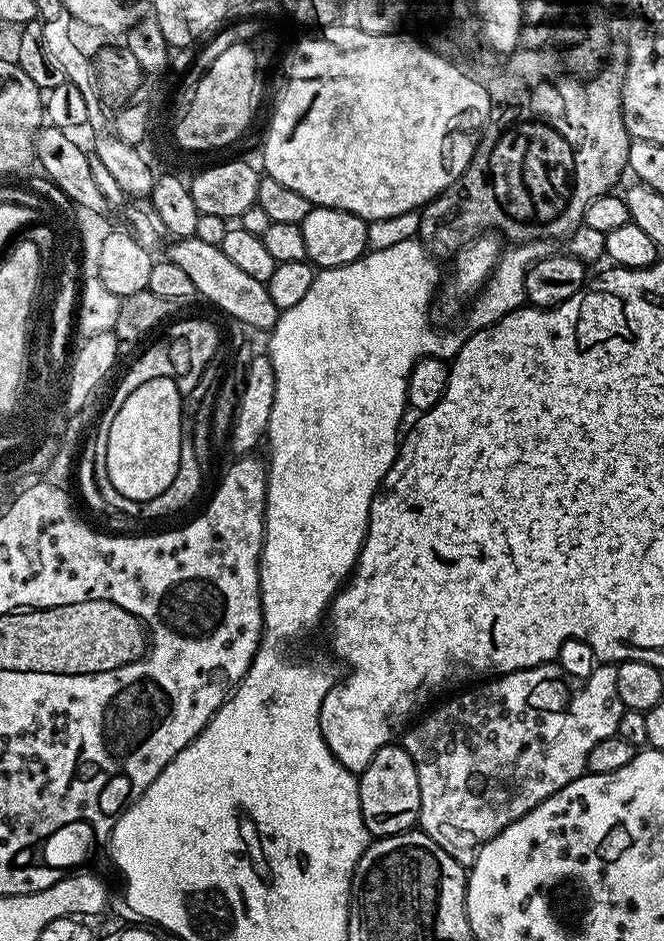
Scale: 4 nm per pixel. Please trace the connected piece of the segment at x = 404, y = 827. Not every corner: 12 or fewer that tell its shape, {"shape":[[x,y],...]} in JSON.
{"shape":[[403,743],[358,777],[364,827],[397,836],[420,824],[418,770]]}

